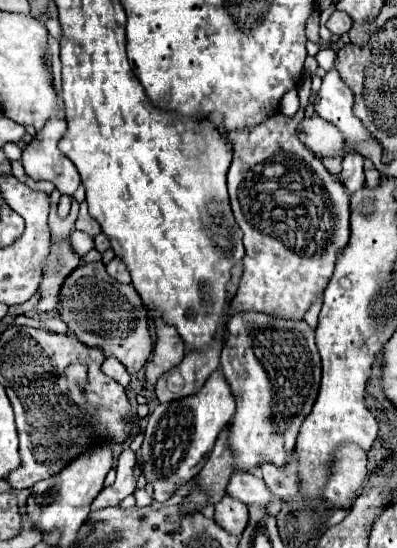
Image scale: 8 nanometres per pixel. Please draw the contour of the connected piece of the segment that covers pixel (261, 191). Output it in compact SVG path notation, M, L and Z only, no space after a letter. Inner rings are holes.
M304 75L297 87L300 108L294 116L286 116L282 112L274 114L266 122L244 130L244 132L228 132L230 142L234 144L234 160L228 170L228 194L236 224L244 232L244 248L246 256L242 260L244 274L240 278L240 286L230 306L236 312L262 312L272 314L274 318L302 320L302 316L310 310L314 300L324 292L334 264L336 254L340 254L350 240L350 198L344 190L344 184L328 174L322 160L312 154L296 134L298 122L305 117L305 107L311 96L311 79ZM278 154L284 156L284 168L278 176Z

